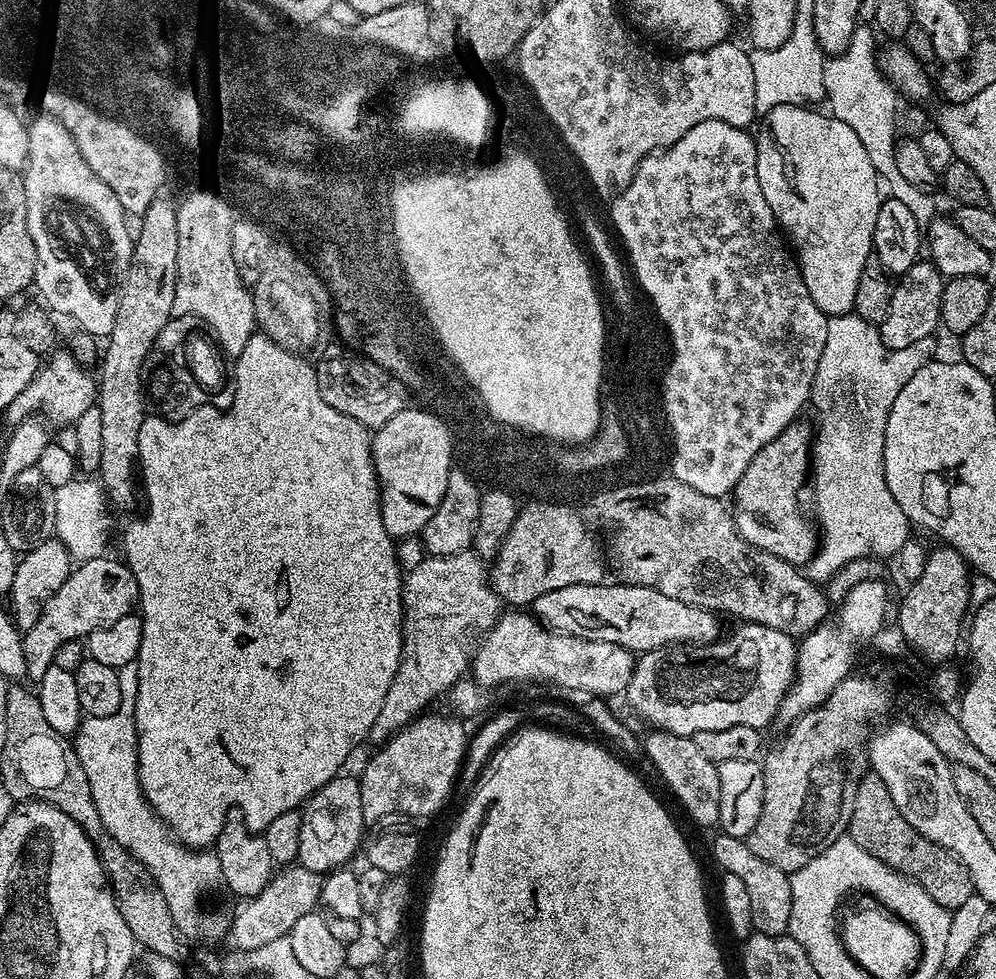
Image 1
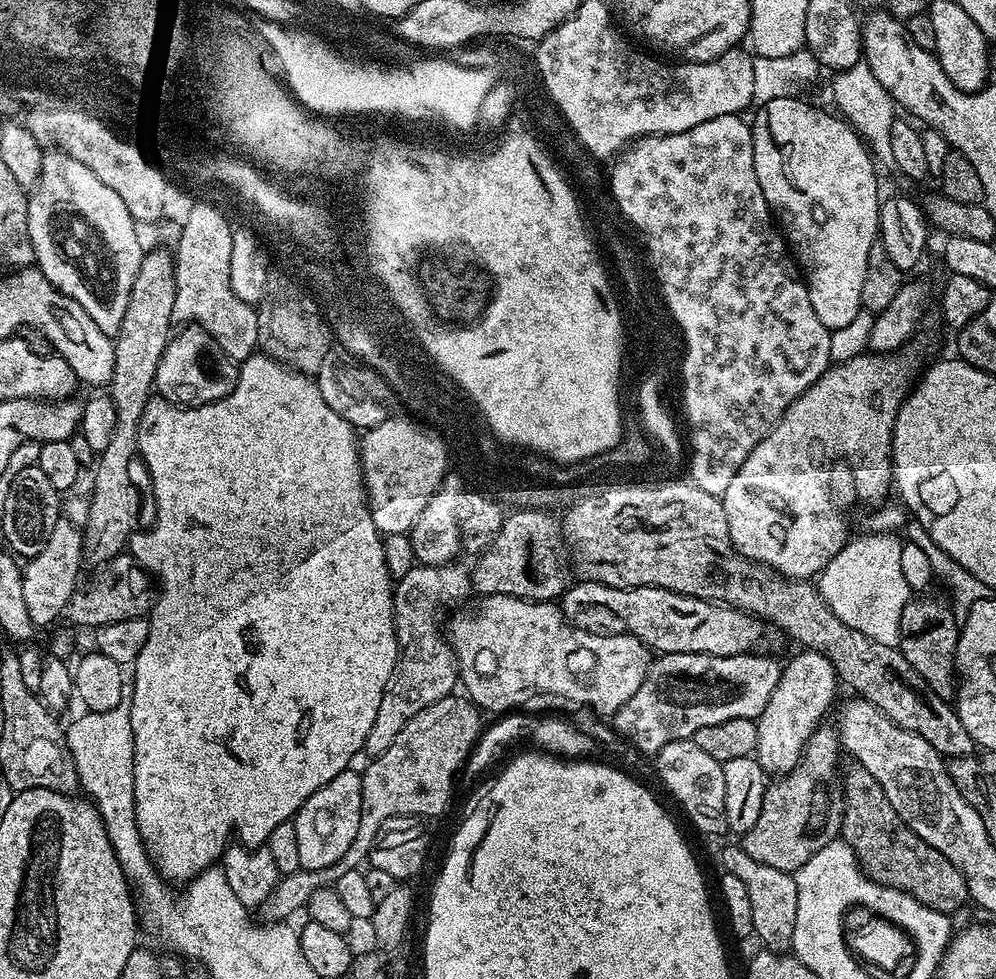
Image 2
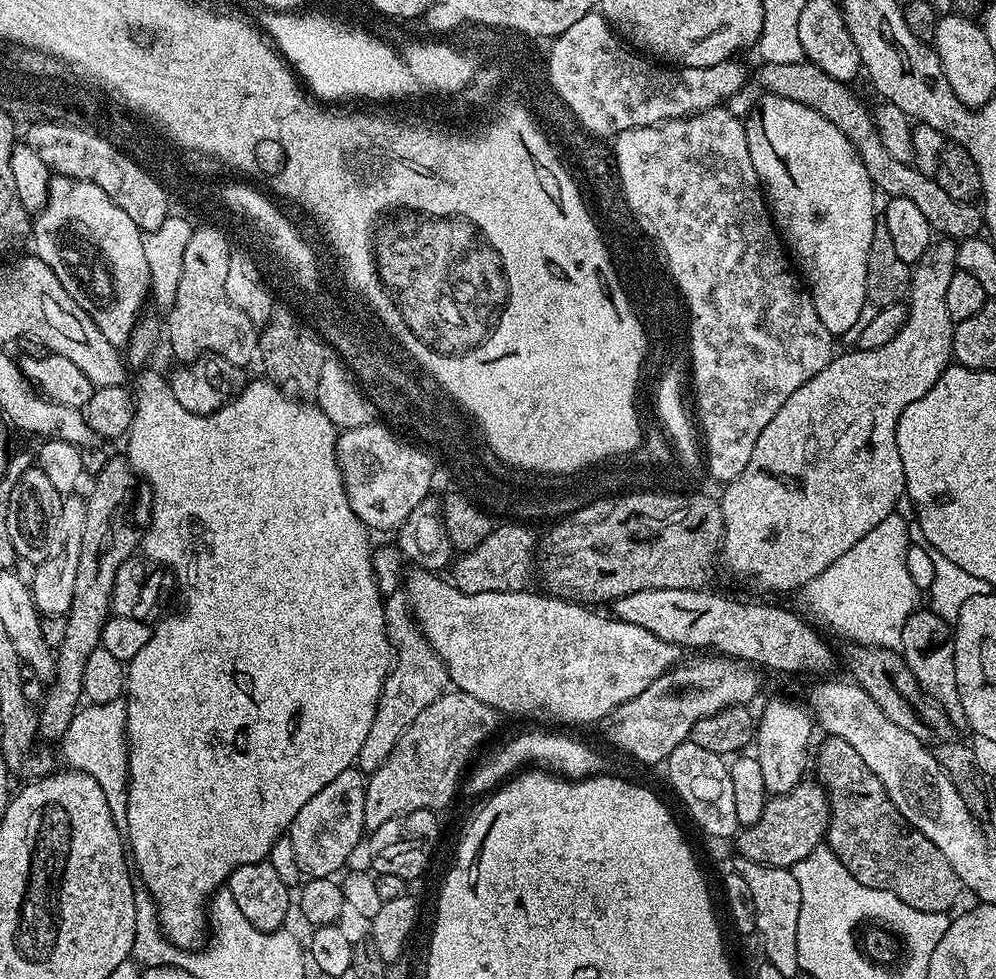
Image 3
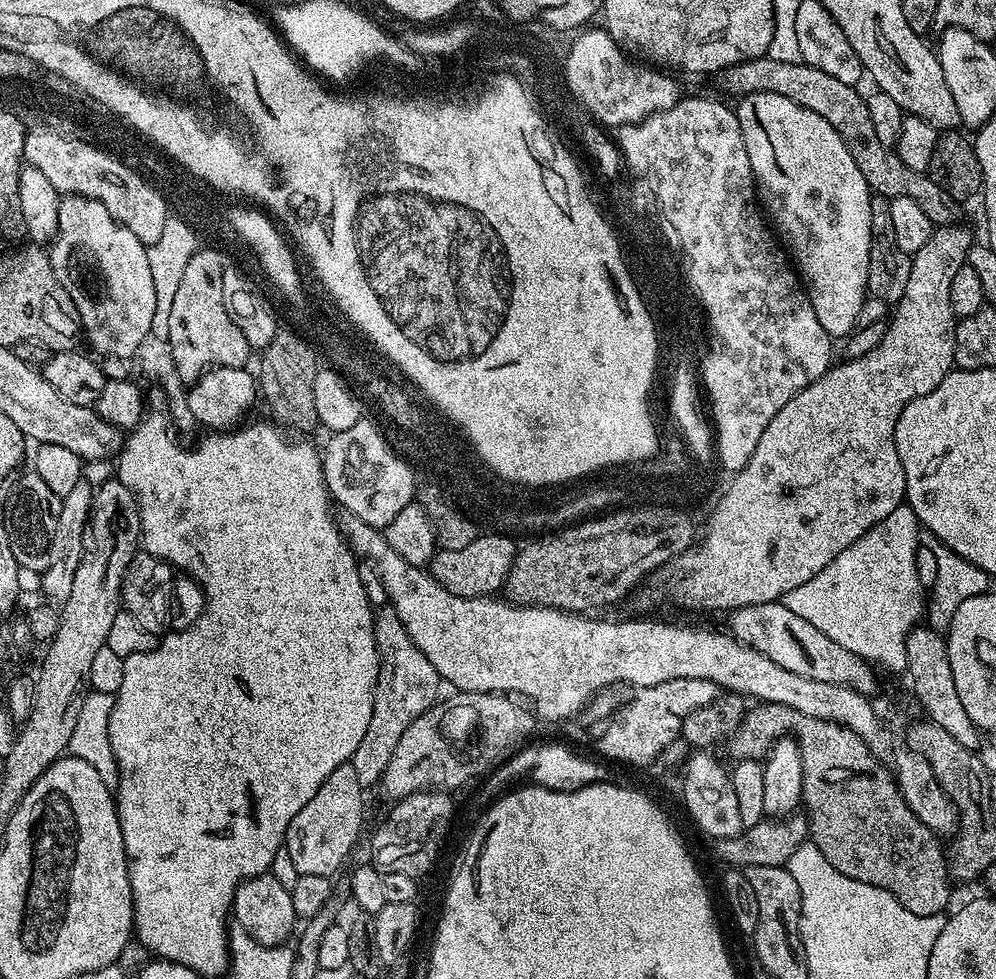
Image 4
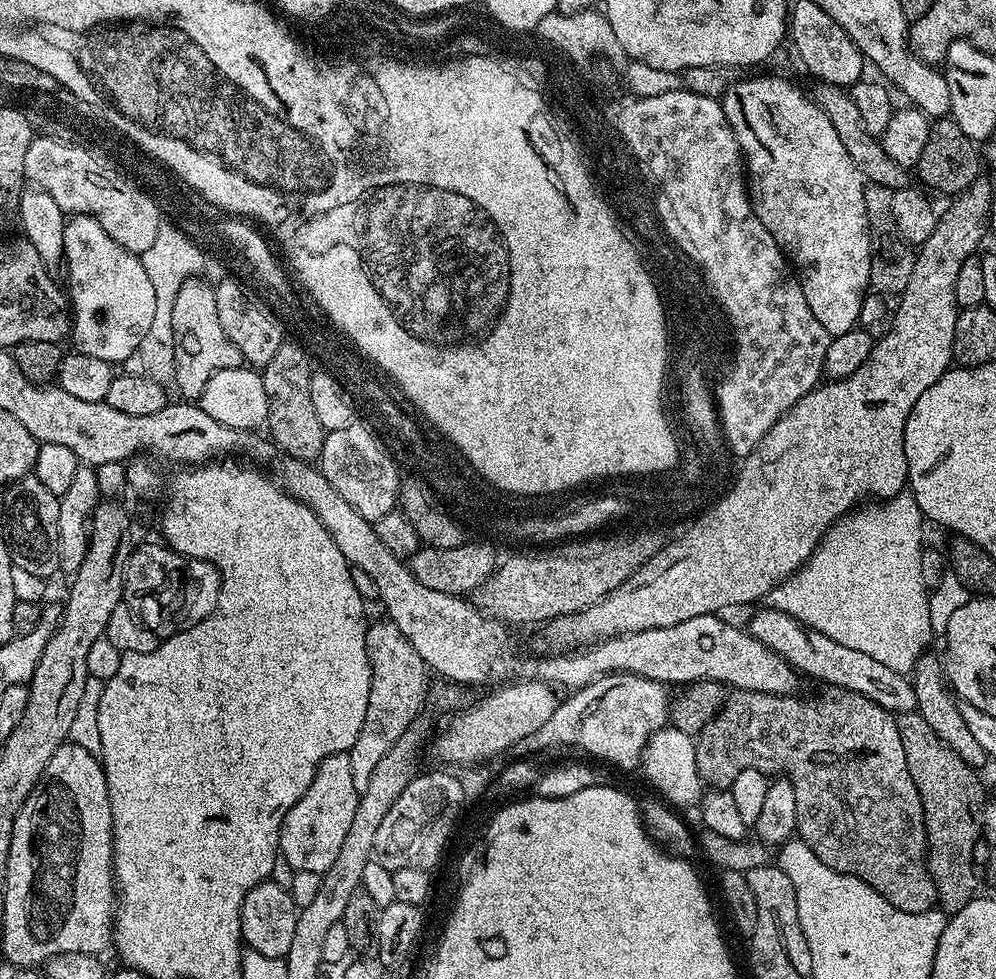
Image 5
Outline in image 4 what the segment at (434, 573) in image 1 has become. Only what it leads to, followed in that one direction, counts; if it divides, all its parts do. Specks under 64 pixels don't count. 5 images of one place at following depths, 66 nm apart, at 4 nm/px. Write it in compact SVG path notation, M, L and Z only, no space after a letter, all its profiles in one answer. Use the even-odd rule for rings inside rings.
M391 606L379 609L374 638L380 651L380 677L374 694L374 714L370 714L370 726L366 726L366 735L362 742L358 742L358 750L354 750L350 761L354 774L358 774L358 782L365 786L382 780L402 734L419 715L437 703L439 696L436 695L442 689L438 670L434 670L434 666L430 666L430 658L414 646L410 634L406 634L406 626L402 626Z

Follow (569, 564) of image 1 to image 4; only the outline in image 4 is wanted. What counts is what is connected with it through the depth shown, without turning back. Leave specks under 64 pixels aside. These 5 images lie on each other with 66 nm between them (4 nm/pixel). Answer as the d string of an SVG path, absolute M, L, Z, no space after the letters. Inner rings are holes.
M495 530L487 534L477 535L470 546L462 550L440 550L432 557L430 571L435 578L450 594L458 594L466 598L475 596L491 597L505 587L512 563L516 560L518 544L511 535L501 534Z

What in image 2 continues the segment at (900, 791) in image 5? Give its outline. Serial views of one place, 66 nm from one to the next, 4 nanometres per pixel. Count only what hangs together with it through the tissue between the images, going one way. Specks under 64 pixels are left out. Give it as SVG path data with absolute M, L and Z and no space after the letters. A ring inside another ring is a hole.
M855 762L849 765L842 772L844 817L840 836L854 850L861 870L874 882L902 890L922 902L922 906L930 906L930 910L955 914L964 903L967 905L970 897L966 878L962 878L958 866L946 854L938 854L930 842L922 842L898 818L894 806L890 806L890 798L886 798L870 770Z

